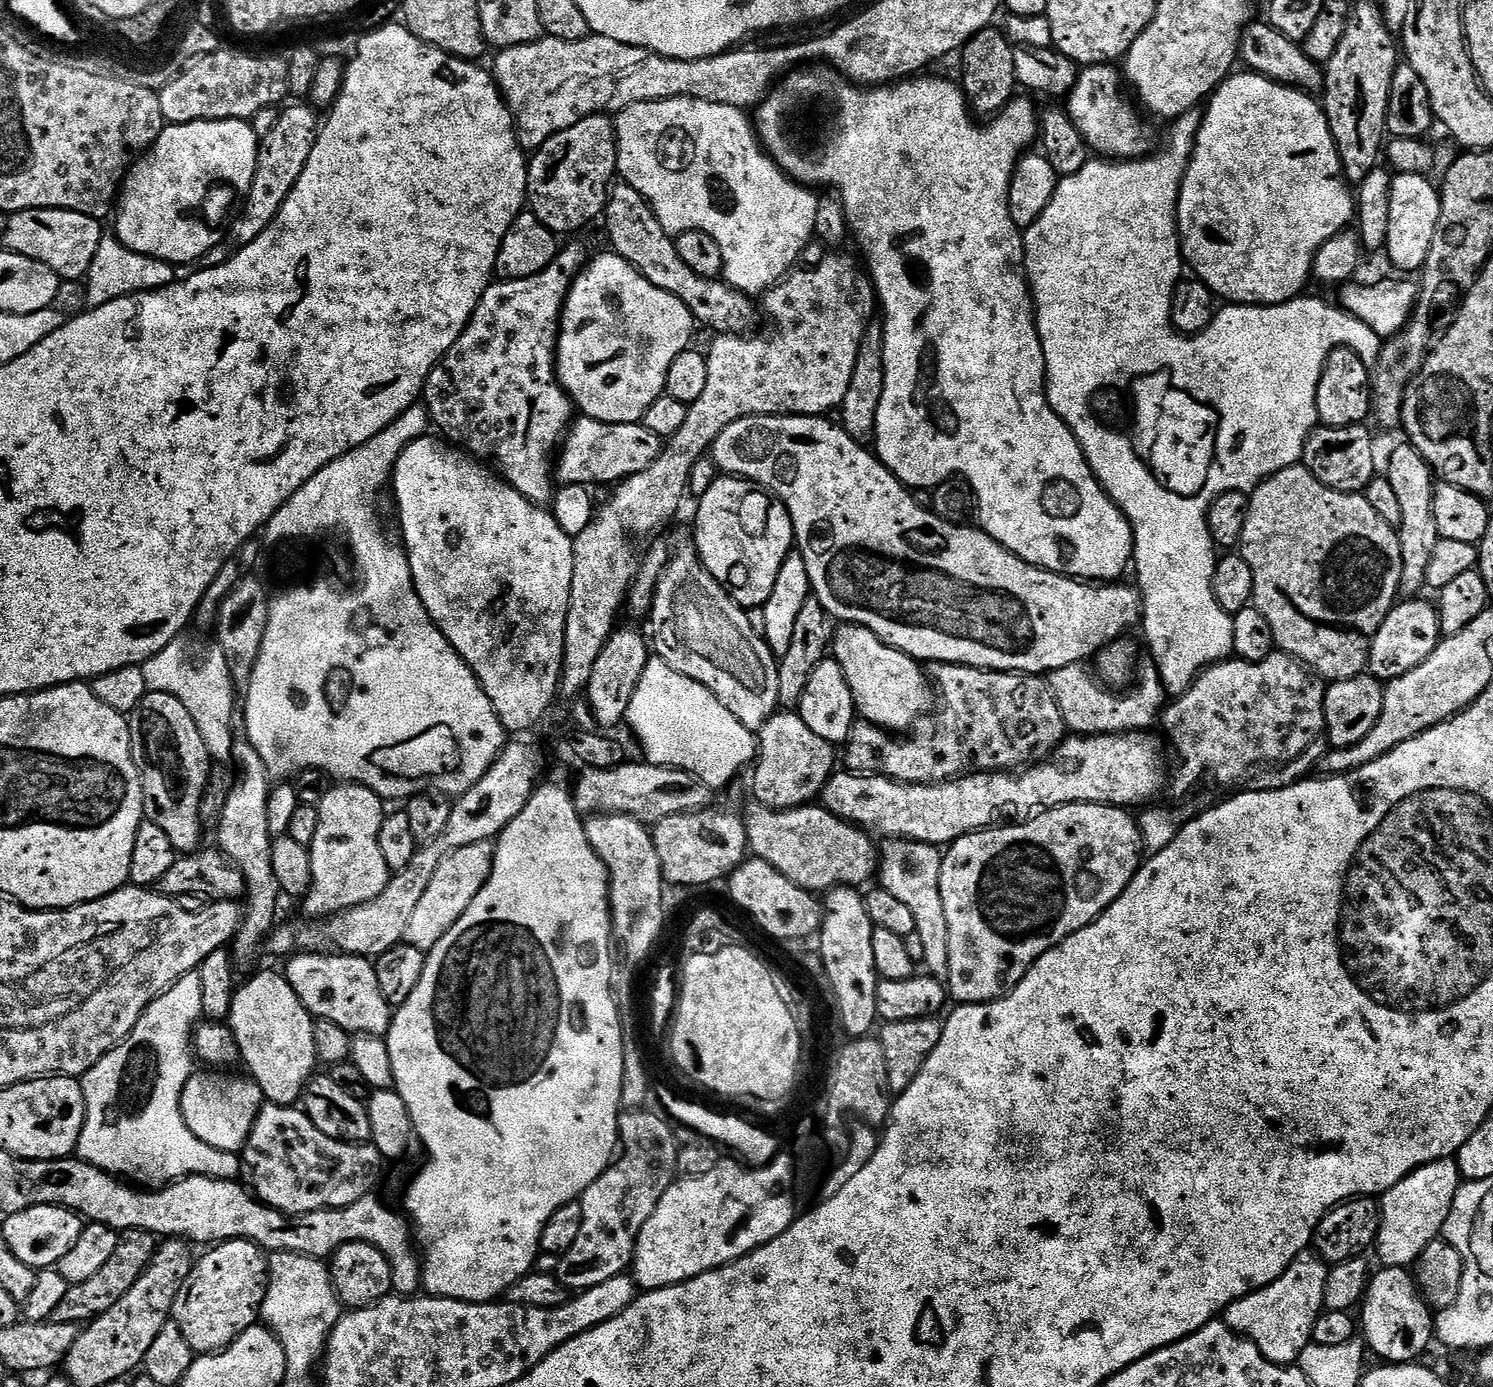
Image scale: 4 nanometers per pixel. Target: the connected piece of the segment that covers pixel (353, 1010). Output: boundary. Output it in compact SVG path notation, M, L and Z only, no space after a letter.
M316 950L301 951L282 968L282 974L290 982L294 994L298 994L302 1006L306 1006L315 1019L334 1022L349 1034L387 1037L394 1010L378 987L375 963L367 956L320 955L324 954Z

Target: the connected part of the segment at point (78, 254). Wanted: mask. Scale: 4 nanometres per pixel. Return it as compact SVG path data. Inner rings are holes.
M31 208L13 212L7 220L3 247L9 252L50 266L61 281L83 281L93 271L100 255L100 242L106 235L105 229L100 229L101 221L93 216L61 208Z

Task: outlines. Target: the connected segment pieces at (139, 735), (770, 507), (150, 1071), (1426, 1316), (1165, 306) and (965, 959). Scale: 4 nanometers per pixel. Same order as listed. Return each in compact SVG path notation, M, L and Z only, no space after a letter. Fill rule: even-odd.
M148 691L142 702L138 702L136 709L128 716L128 729L132 743L132 757L136 769L140 772L140 779L144 781L144 820L154 822L154 826L159 826L170 837L176 853L187 854L197 851L202 844L200 807L214 764L196 723L178 698L165 692Z
M727 474L719 478L701 494L696 508L696 553L734 603L745 610L760 610L770 598L774 582L778 582L782 562L793 551L792 519L781 500L751 480Z
M199 971L187 972L172 988L162 993L142 1014L134 1030L114 1050L85 1072L82 1077L86 1098L86 1118L82 1134L76 1143L79 1159L103 1172L111 1172L128 1182L155 1190L163 1185L183 1180L186 1176L235 1175L238 1160L235 1155L214 1149L190 1132L183 1120L180 1099L183 1088L194 1073L194 1029L202 1016L202 982Z
M1408 1268L1379 1269L1380 1273L1373 1275L1368 1281L1368 1291L1362 1301L1364 1320L1362 1316L1362 1336L1367 1347L1376 1356L1381 1356L1381 1361L1390 1364L1410 1364L1421 1359L1420 1355L1428 1348L1428 1343L1434 1340L1434 1312L1428 1303L1420 1296L1416 1289L1416 1277Z
M1197 106L1186 110L1171 125L1172 133L1168 136L1168 145L1143 160L1121 160L1113 162L1107 158L1092 158L1078 174L1061 176L1056 181L1056 189L1050 198L1050 206L1042 210L1042 214L1023 233L1024 237L1024 270L1028 277L1028 286L1032 293L1032 302L1036 314L1036 329L1042 342L1042 354L1046 362L1046 391L1048 401L1053 410L1066 422L1066 426L1074 434L1074 438L1084 451L1086 462L1095 474L1096 481L1104 493L1120 508L1120 513L1132 525L1132 559L1138 591L1142 597L1142 629L1148 644L1152 647L1152 659L1141 659L1138 679L1135 686L1126 696L1114 695L1109 689L1102 687L1097 679L1083 669L1084 666L1071 664L1059 668L1047 675L1047 682L1054 694L1058 708L1062 712L1065 727L1075 735L1120 735L1123 732L1138 732L1151 729L1151 725L1159 719L1163 711L1164 688L1169 697L1181 696L1192 681L1205 668L1219 664L1233 655L1232 651L1232 616L1218 602L1212 593L1212 579L1218 559L1217 549L1208 533L1208 507L1222 494L1227 492L1251 493L1252 489L1278 470L1286 470L1290 466L1301 463L1304 458L1304 447L1313 428L1317 427L1316 419L1316 387L1322 378L1322 370L1326 358L1336 348L1349 348L1362 358L1362 362L1374 366L1380 357L1382 337L1374 334L1366 322L1354 318L1339 306L1327 304L1324 300L1304 300L1297 298L1287 300L1285 304L1257 306L1254 304L1237 304L1224 306L1212 317L1210 326L1197 336L1186 336L1172 327L1170 302L1176 285L1182 279L1182 249L1180 247L1180 229L1176 222L1176 207L1180 201L1180 187L1196 145L1196 135L1204 121L1204 108Z
M1062 804L1059 808L1050 808L1039 814L1033 815L1031 820L1024 821L1023 824L1008 824L1007 826L997 826L994 828L986 828L979 832L969 832L967 836L958 838L954 843L947 845L946 851L943 853L940 862L940 889L942 890L942 906L946 910L946 926L950 926L950 966L948 967L948 978L946 987L948 995L957 1005L962 1004L991 1004L994 1000L1003 1000L1009 992L1013 992L1022 982L1022 978L1030 969L1038 962L1038 958L1042 958L1042 954L1046 954L1051 948L1057 948L1066 938L1070 938L1078 930L1082 930L1086 926L1090 926L1100 917L1104 911L1112 905L1126 890L1126 886L1136 877L1136 869L1142 863L1142 851L1140 843L1139 826L1134 819L1131 811L1116 807L1115 804Z

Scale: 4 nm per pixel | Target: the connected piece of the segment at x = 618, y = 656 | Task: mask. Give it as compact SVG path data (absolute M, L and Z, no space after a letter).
M617 627L606 646L602 646L602 654L598 654L598 662L594 662L594 670L590 673L586 693L588 706L601 729L612 728L619 720L621 723L627 717L634 690L642 678L642 670L646 670L649 659L650 644L645 633L643 636L632 628Z

